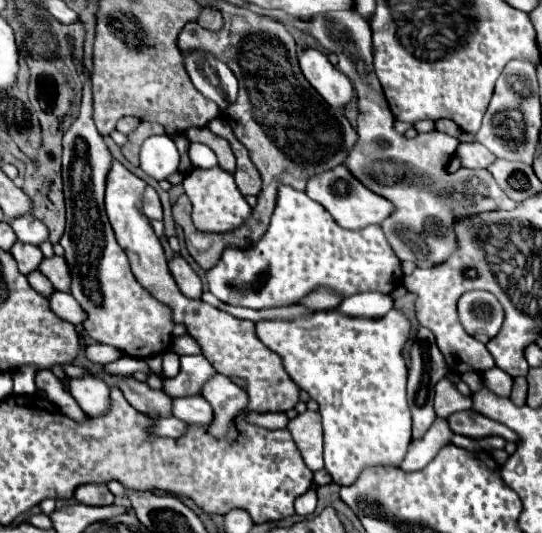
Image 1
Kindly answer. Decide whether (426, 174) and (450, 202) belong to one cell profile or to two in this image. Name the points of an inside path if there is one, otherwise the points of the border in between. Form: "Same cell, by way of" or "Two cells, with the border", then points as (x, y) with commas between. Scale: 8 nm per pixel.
Same cell, by way of (438, 190)

